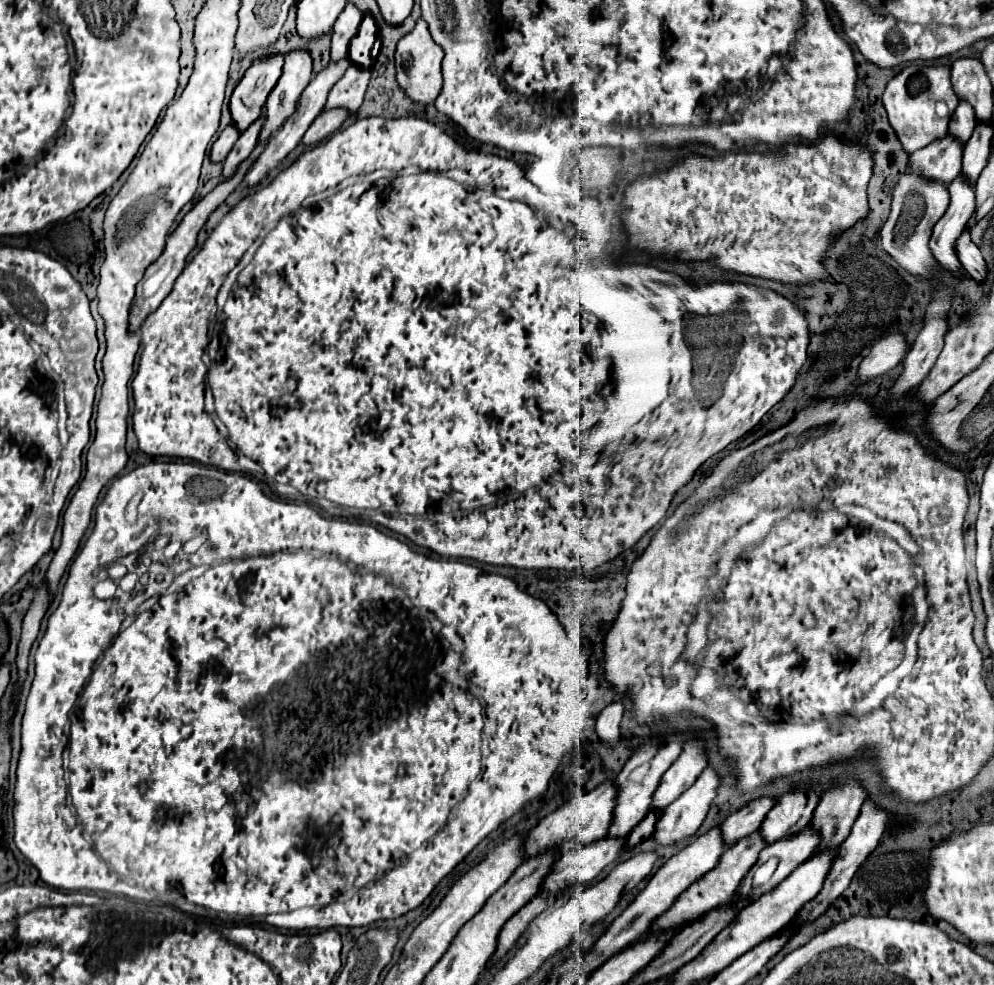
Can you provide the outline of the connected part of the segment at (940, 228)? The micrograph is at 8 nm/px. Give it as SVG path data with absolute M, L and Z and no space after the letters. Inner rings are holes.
M960 174L954 178L954 182L948 184L948 190L950 190L950 206L934 226L930 250L934 258L944 266L944 270L960 278L962 266L956 256L954 244L962 234L962 230L966 228L970 216L974 214L974 186Z

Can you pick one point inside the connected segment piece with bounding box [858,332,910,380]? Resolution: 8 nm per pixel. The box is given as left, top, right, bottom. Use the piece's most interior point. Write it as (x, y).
(885, 354)

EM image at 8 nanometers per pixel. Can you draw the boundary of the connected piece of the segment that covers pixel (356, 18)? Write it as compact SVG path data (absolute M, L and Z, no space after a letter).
M348 2L346 8L342 10L342 14L338 16L338 20L334 22L332 60L338 60L348 54L348 44L350 44L352 36L358 32L360 20L362 20L362 12L358 12L358 8L352 2Z

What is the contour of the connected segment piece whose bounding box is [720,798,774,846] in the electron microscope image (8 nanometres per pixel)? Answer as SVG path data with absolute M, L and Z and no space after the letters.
M758 798L758 800L750 802L746 808L730 814L720 824L724 844L734 846L744 836L750 836L752 832L756 832L760 826L760 820L770 812L772 806L774 806L774 802L770 798Z

